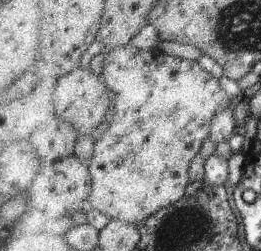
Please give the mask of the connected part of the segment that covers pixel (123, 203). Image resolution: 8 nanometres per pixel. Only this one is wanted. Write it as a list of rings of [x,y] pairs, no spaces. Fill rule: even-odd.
[[[132,45],[116,47],[106,56],[105,65],[103,67],[102,76],[106,78],[109,89],[115,94],[115,107],[111,116],[111,126],[107,130],[103,138],[96,143],[94,154],[92,155],[91,172],[94,178],[93,193],[91,193],[90,202],[105,216],[111,217],[112,220],[122,220],[131,223],[142,223],[149,219],[151,215],[159,213],[165,207],[171,207],[177,201],[181,201],[187,195],[187,187],[191,184],[189,177],[189,169],[193,159],[201,153],[201,149],[205,147],[205,141],[211,139],[212,129],[215,117],[223,109],[227,109],[227,105],[235,107],[237,101],[227,94],[227,91],[221,87],[221,81],[212,75],[201,65],[199,60],[189,61],[180,59],[179,57],[171,57],[167,53],[159,51],[144,51]]]

